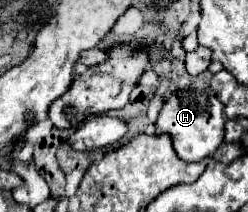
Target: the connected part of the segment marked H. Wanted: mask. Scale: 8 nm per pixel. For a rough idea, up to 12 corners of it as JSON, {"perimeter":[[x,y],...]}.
{"perimeter":[[211,88],[179,90],[157,134],[181,160],[199,162],[223,142],[223,106]]}

